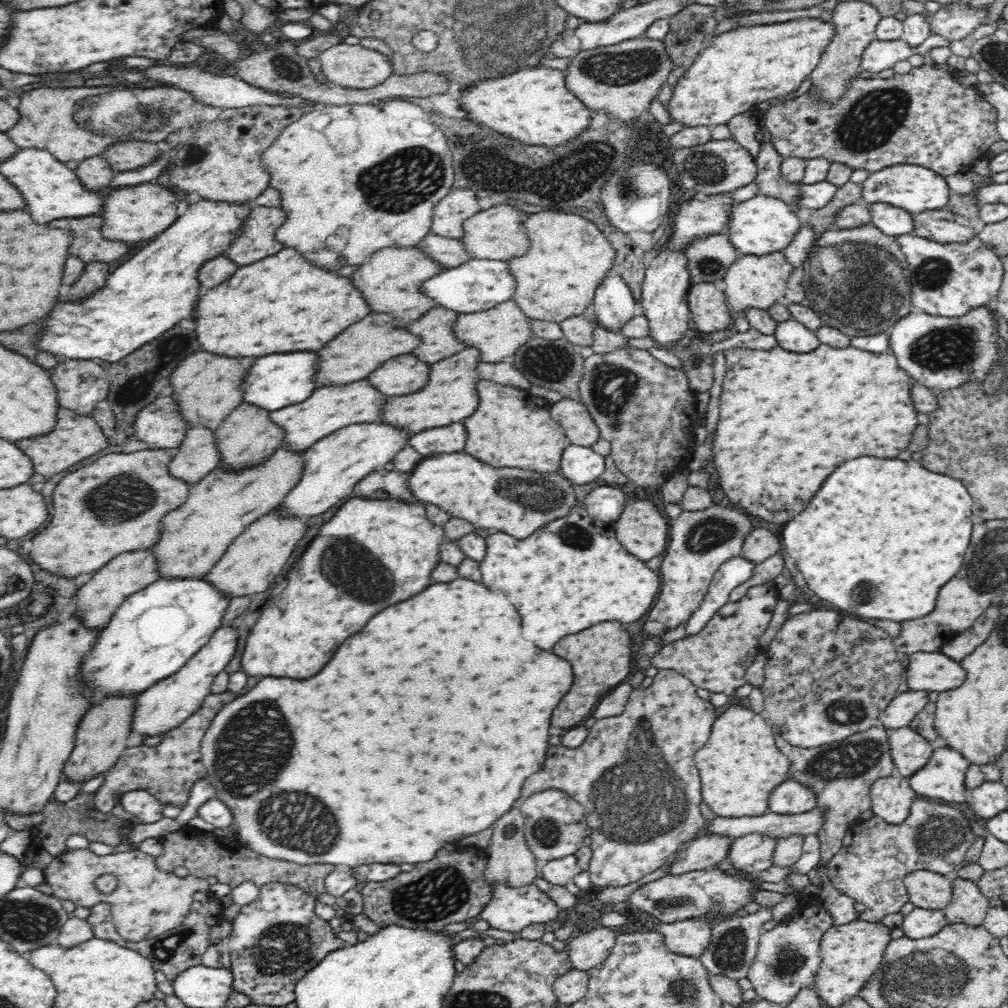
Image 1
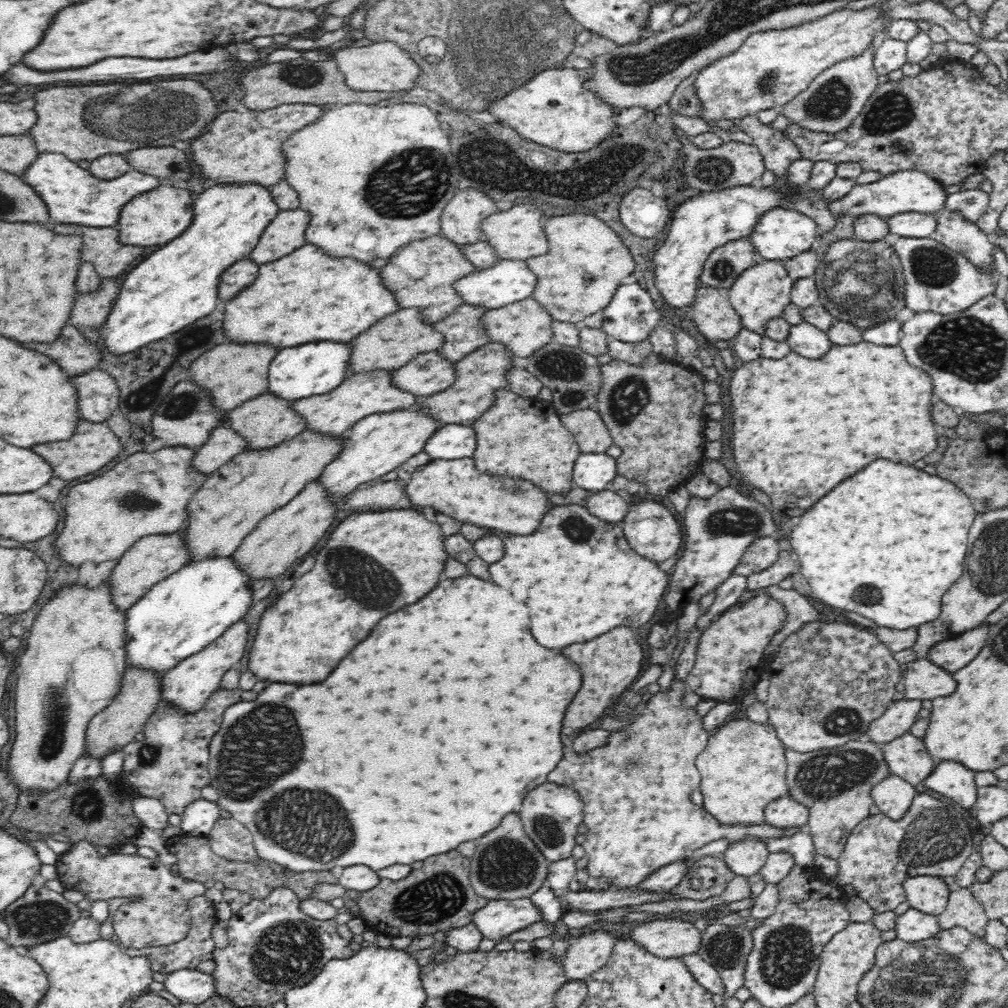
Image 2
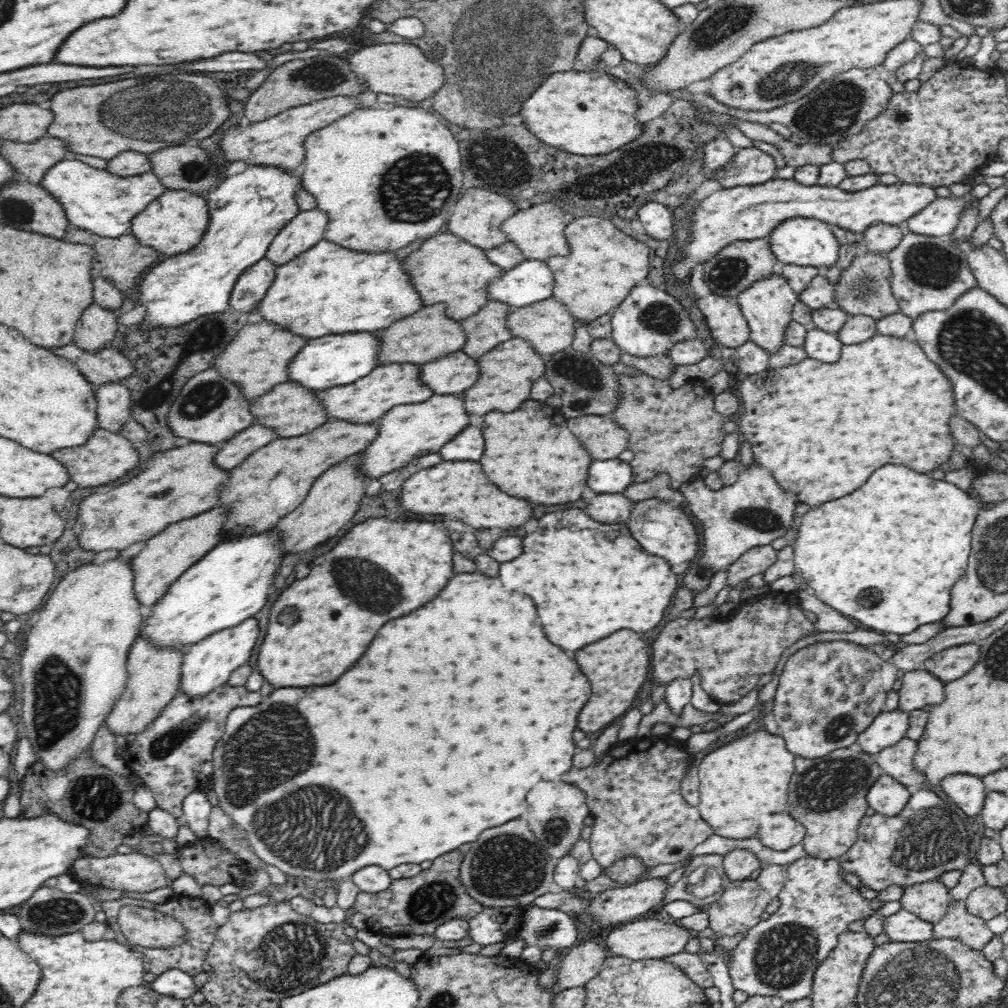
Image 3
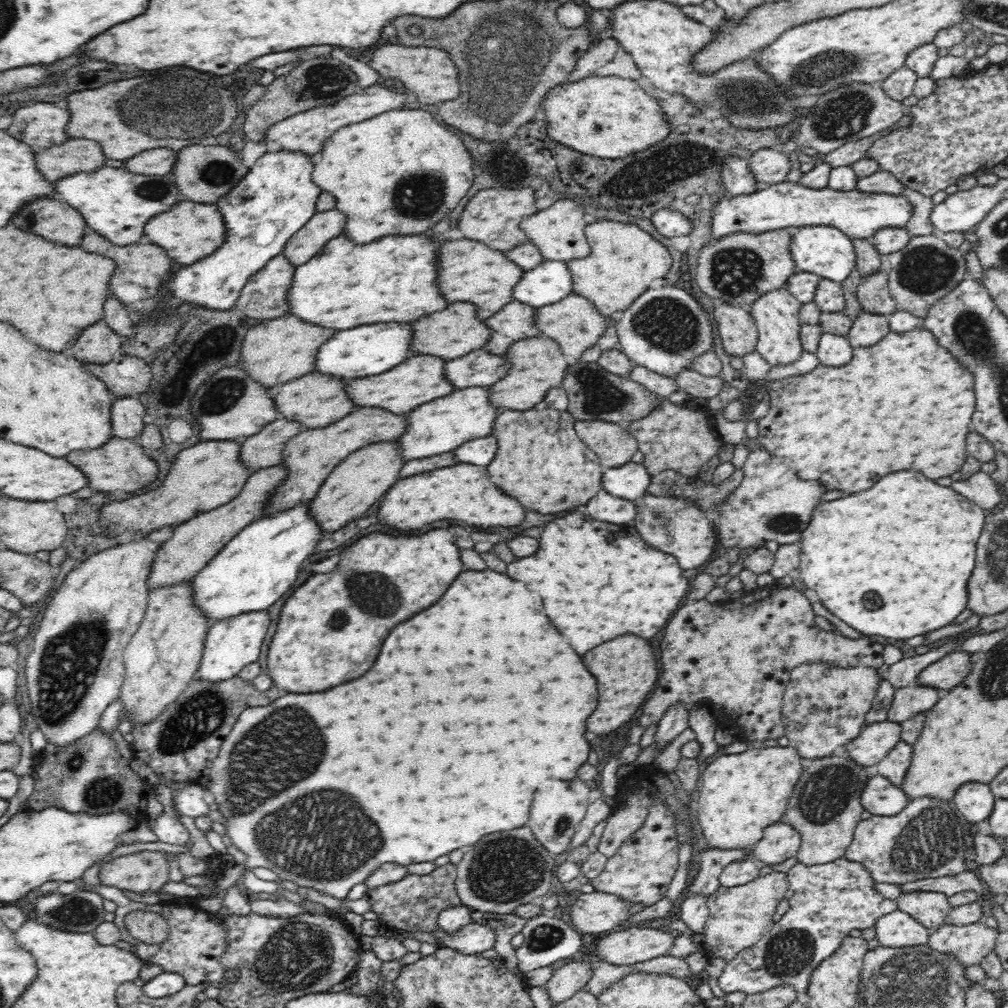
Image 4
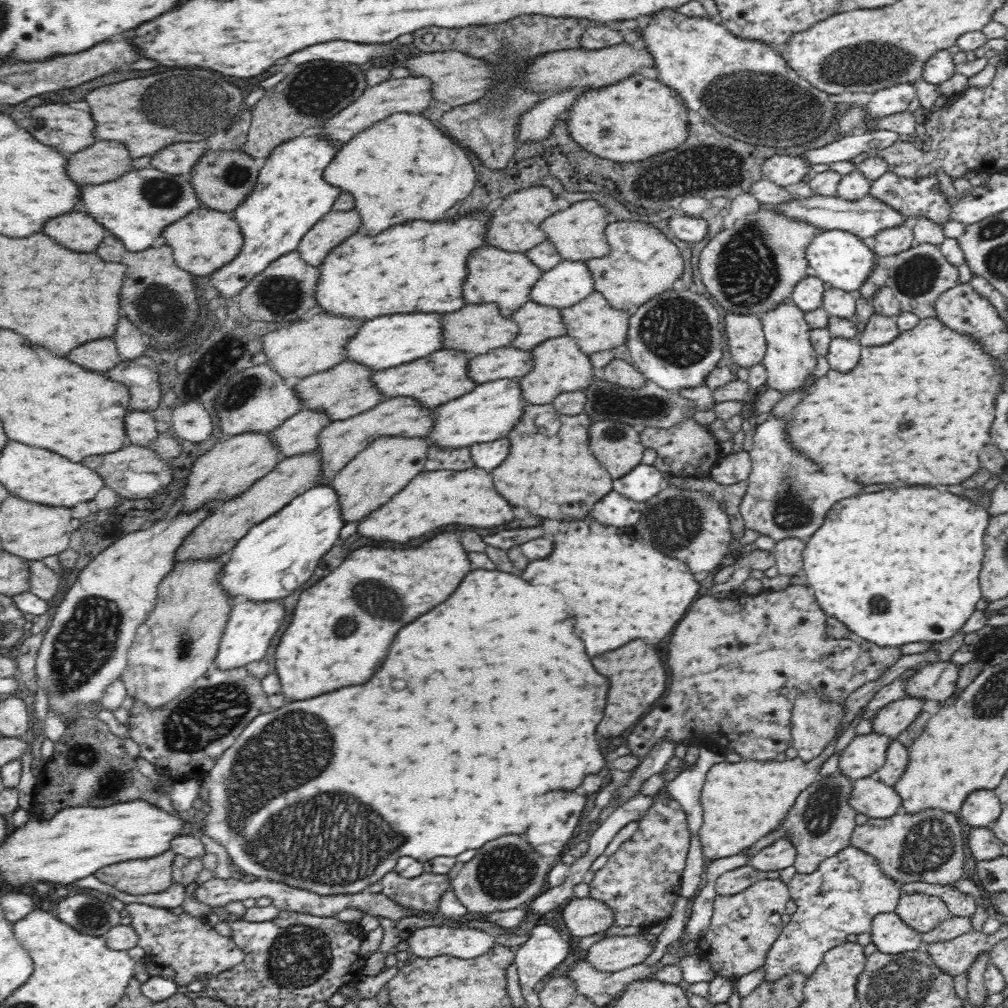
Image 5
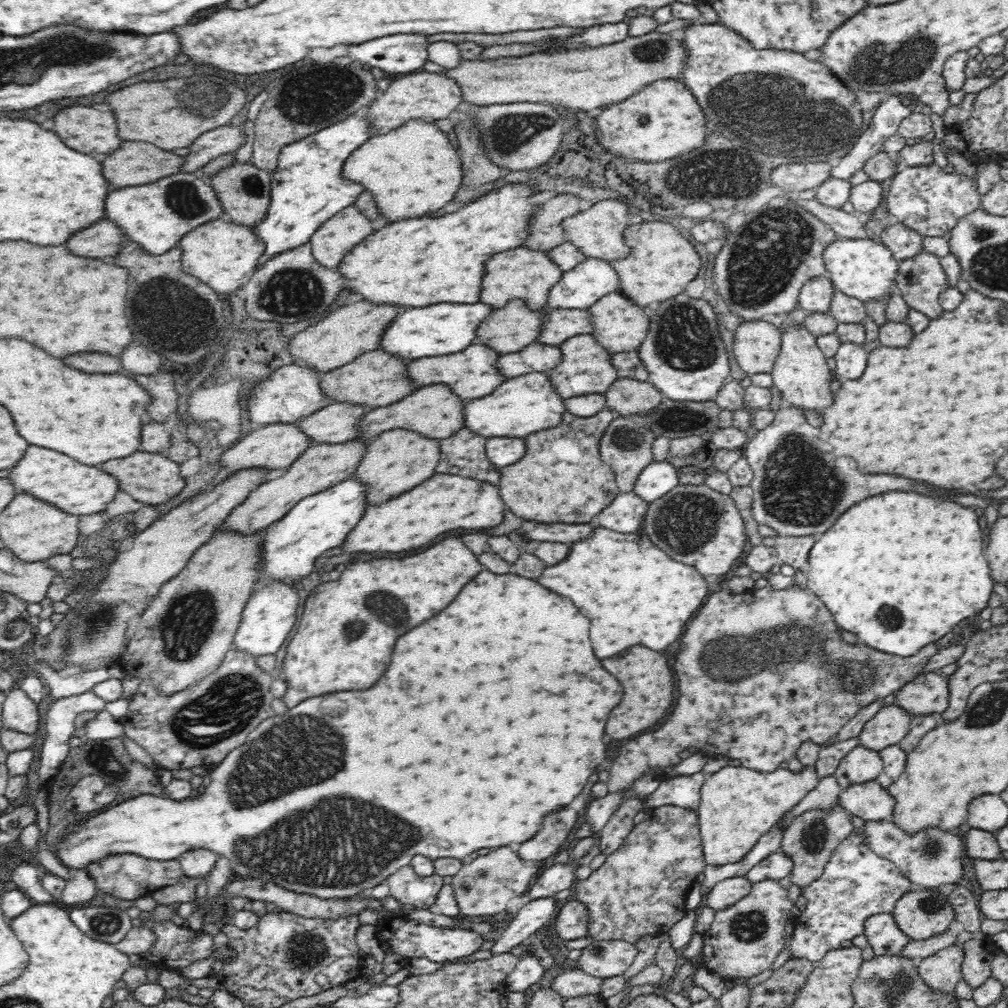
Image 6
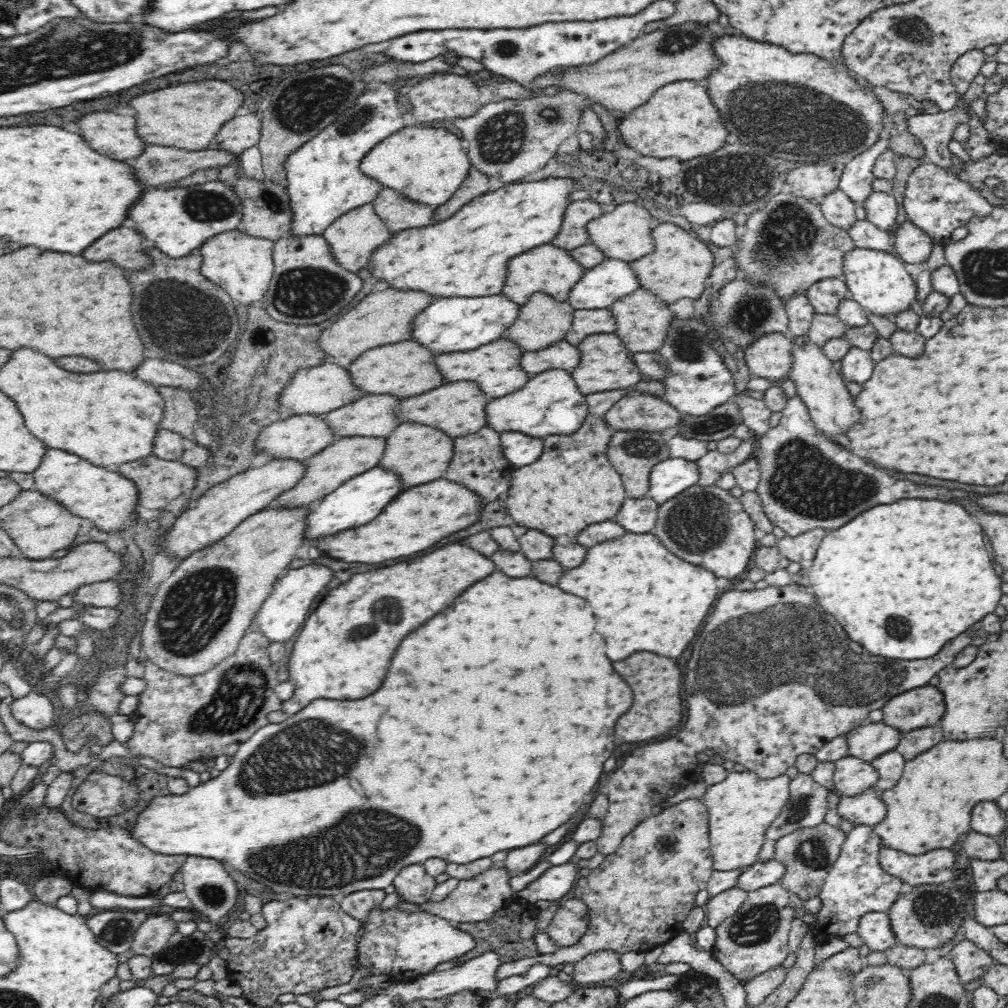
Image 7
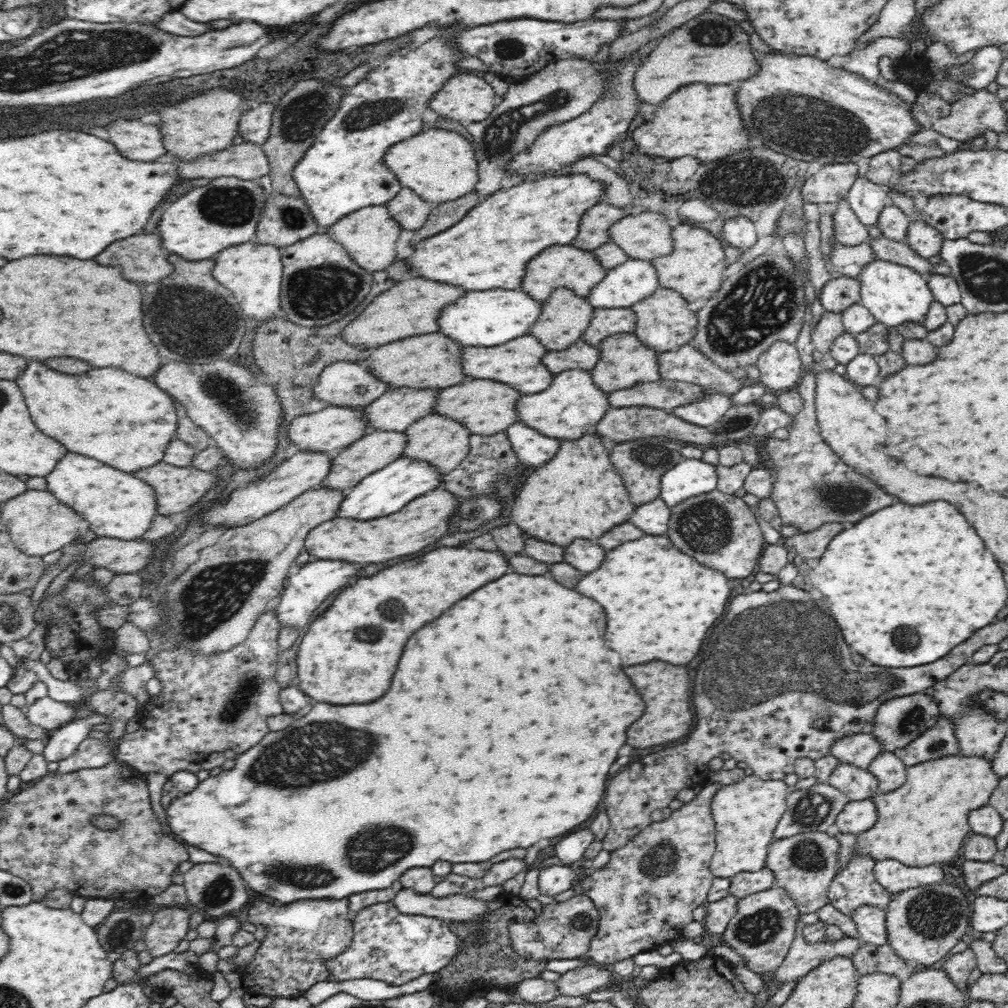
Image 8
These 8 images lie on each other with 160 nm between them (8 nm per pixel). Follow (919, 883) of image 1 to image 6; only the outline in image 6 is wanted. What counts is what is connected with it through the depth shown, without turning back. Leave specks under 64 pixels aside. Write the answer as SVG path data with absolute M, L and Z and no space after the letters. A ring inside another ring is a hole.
M913 887L897 900L892 916L912 941L941 935L956 920L954 907L936 887Z

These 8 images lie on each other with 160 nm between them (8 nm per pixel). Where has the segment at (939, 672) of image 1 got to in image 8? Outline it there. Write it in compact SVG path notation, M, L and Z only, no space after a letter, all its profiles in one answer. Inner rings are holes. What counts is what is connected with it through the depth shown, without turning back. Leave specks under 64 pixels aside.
M856 733L842 736L830 744L828 754L838 759L839 764L852 764L862 770L869 765L881 752L882 745L872 733Z

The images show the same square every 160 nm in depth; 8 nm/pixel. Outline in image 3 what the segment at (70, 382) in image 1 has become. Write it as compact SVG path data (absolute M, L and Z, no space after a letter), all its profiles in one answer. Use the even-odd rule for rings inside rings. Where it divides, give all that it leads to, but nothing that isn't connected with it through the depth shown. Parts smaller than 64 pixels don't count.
M123 383L95 386L98 426L112 433L121 433L131 416L131 394Z

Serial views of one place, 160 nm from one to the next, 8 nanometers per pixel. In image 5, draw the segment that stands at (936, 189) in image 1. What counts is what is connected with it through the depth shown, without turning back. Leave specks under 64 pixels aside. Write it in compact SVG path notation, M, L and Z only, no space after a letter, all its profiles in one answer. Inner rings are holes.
M814 196L806 200L796 200L796 202L787 202L783 205L772 206L779 212L791 218L798 218L816 229L822 231L842 230L850 232L852 235L860 238L876 237L882 230L907 224L904 217L896 209L886 205L874 197L866 196L864 200L858 202L849 202L841 197L832 196Z

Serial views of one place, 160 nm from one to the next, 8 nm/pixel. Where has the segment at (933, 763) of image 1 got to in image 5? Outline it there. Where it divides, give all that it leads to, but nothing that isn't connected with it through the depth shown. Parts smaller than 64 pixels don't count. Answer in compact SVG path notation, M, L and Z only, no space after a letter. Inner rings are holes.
M978 790L965 798L960 816L976 828L990 826L1002 812L1002 801L992 790Z

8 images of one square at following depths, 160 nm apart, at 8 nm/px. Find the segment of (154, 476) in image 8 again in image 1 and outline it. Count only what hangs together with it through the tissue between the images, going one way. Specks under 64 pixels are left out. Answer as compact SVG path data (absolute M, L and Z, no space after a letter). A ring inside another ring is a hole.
M64 407L59 408L57 416L58 426L54 432L50 432L46 436L38 436L38 438L20 440L15 444L18 448L22 448L22 452L26 456L31 458L35 472L48 478L80 464L86 458L90 458L109 446L108 437L110 436L104 435L104 431L92 416L84 416Z

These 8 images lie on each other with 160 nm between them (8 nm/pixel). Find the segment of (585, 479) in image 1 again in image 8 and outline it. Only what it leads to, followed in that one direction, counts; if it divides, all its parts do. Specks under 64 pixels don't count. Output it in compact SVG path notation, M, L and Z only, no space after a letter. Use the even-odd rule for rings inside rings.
M682 459L661 478L660 498L670 507L701 494L712 492L718 486L716 466L702 459Z

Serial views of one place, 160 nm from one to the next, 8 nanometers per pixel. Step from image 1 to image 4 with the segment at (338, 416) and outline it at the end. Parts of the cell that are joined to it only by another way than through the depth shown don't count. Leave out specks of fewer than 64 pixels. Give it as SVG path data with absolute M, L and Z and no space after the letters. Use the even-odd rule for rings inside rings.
M413 354L402 364L374 376L360 377L345 389L358 407L382 406L394 414L406 414L431 400L448 396L456 390L445 373L446 360L431 354Z

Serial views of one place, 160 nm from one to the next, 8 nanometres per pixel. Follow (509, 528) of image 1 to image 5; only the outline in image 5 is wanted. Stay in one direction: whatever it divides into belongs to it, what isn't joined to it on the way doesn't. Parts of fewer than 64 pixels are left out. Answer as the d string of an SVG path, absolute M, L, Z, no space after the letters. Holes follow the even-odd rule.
M469 468L464 472L436 470L424 472L412 480L402 492L398 492L388 504L358 520L357 533L364 538L384 542L410 542L436 528L450 524L466 524L478 528L494 528L514 520L514 508L496 492L492 476L481 468Z

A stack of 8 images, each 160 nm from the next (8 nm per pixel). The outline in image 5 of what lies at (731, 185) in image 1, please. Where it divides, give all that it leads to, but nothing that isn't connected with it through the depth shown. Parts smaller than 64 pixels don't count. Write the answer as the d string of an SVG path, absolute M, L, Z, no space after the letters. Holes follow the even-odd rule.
M772 156L764 161L762 173L773 184L792 189L806 176L814 174L814 166L804 157Z

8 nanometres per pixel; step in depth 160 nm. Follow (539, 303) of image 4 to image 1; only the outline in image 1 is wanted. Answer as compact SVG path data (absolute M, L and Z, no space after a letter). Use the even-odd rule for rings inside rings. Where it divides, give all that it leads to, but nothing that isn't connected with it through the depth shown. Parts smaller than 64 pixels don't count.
M470 259L456 268L446 269L423 284L423 290L439 306L454 312L474 313L488 310L513 299L516 292L515 276L509 269L507 261Z

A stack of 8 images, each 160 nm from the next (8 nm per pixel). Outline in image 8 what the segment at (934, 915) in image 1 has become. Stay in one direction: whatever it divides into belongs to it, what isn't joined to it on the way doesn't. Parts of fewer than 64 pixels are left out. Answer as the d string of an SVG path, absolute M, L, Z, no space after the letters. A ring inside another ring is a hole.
M866 904L860 906L851 917L858 929L860 942L876 946L887 943L885 910Z

